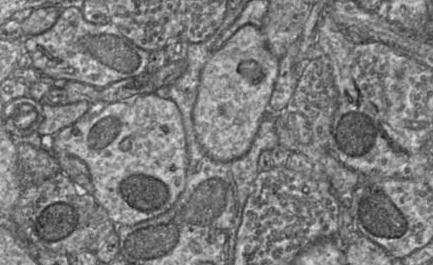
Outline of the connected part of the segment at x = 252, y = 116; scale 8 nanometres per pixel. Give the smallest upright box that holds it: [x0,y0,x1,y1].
[192,24,279,162]

